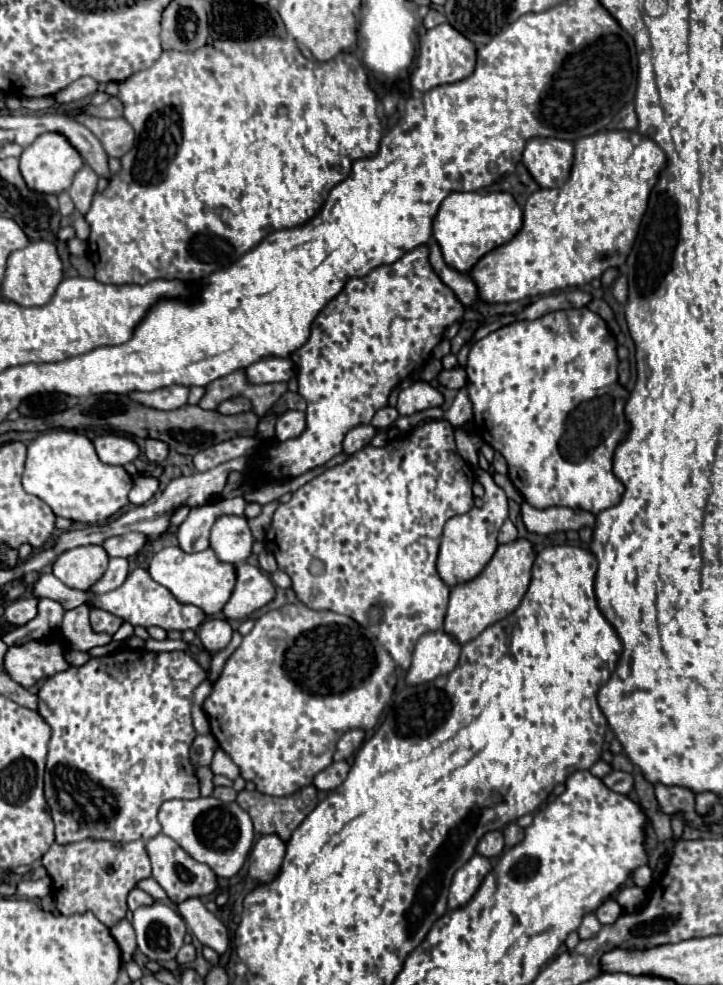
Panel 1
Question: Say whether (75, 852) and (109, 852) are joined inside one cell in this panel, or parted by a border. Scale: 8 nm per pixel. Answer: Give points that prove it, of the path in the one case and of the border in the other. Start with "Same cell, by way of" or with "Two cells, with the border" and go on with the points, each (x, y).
Same cell, by way of (73, 850), (85, 844)

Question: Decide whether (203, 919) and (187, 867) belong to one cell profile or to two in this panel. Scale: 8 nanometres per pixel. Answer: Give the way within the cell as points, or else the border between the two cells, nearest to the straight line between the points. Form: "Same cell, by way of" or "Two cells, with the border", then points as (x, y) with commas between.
Two cells, with the border (176, 907), (180, 905), (180, 903), (183, 903), (188, 899), (203, 899)

